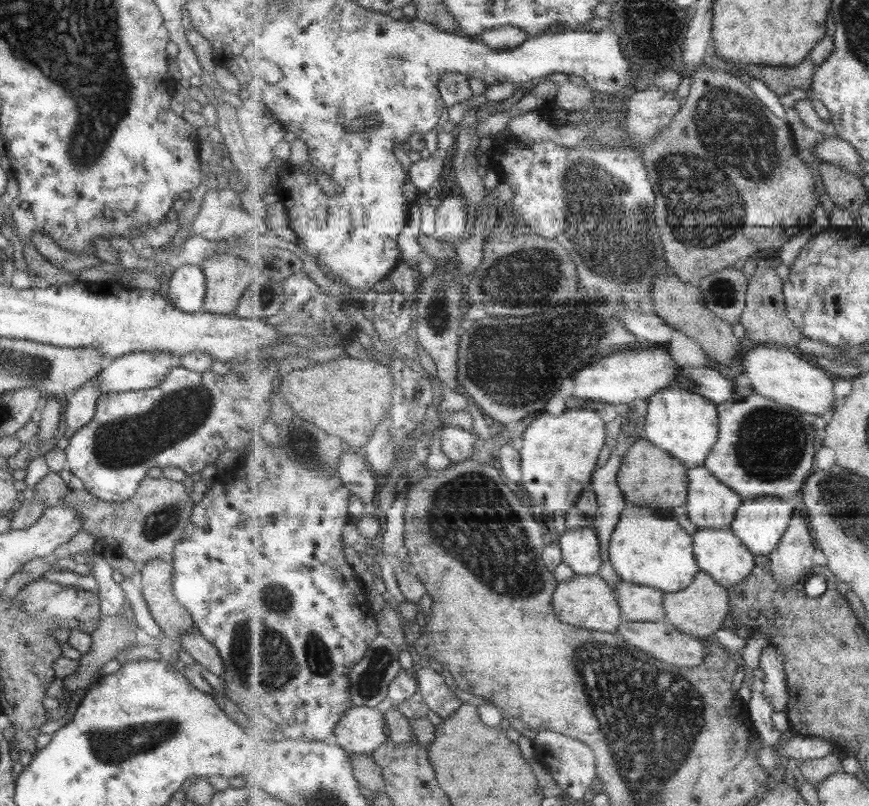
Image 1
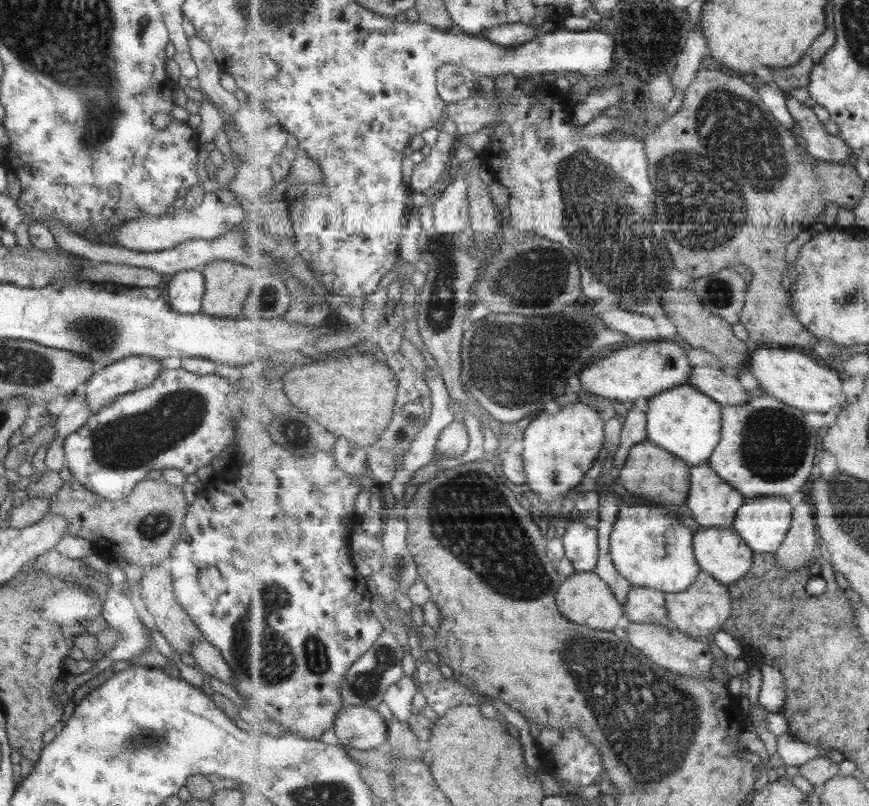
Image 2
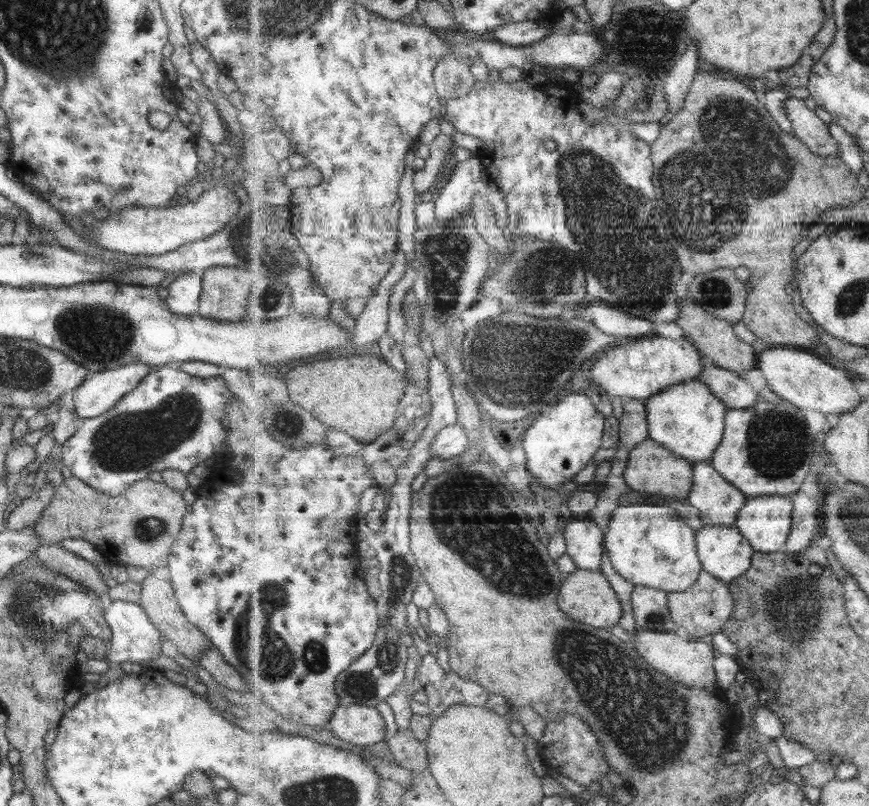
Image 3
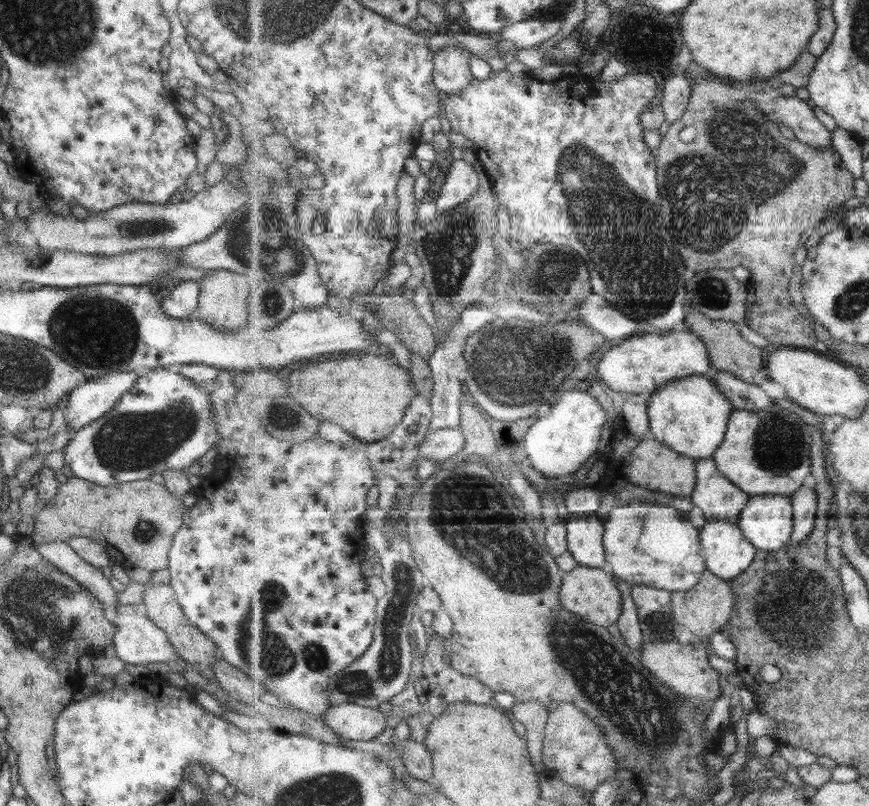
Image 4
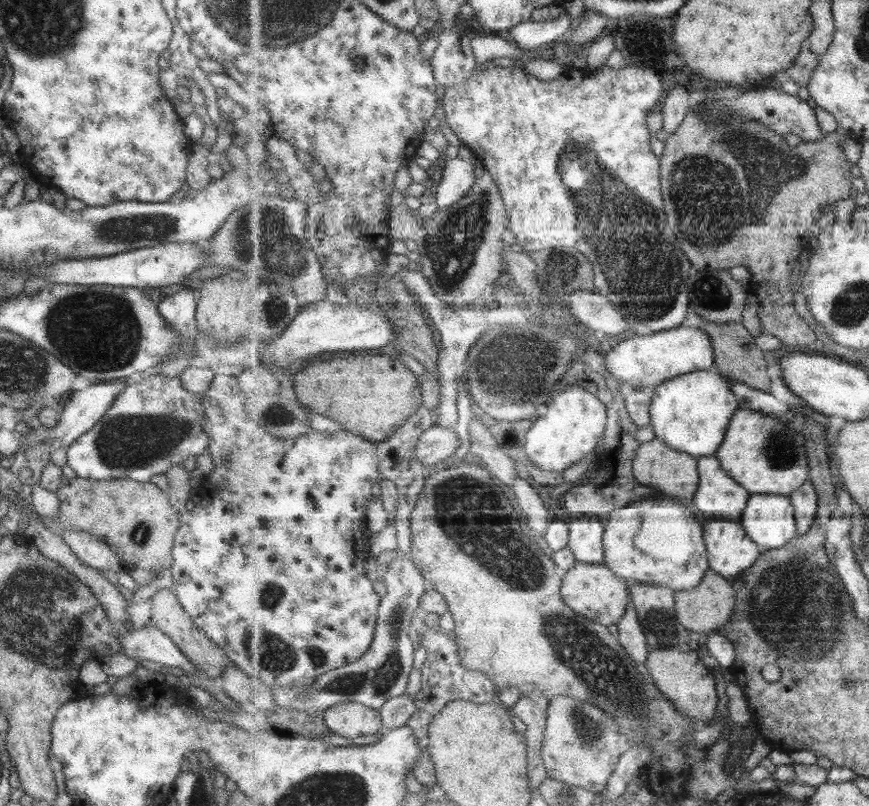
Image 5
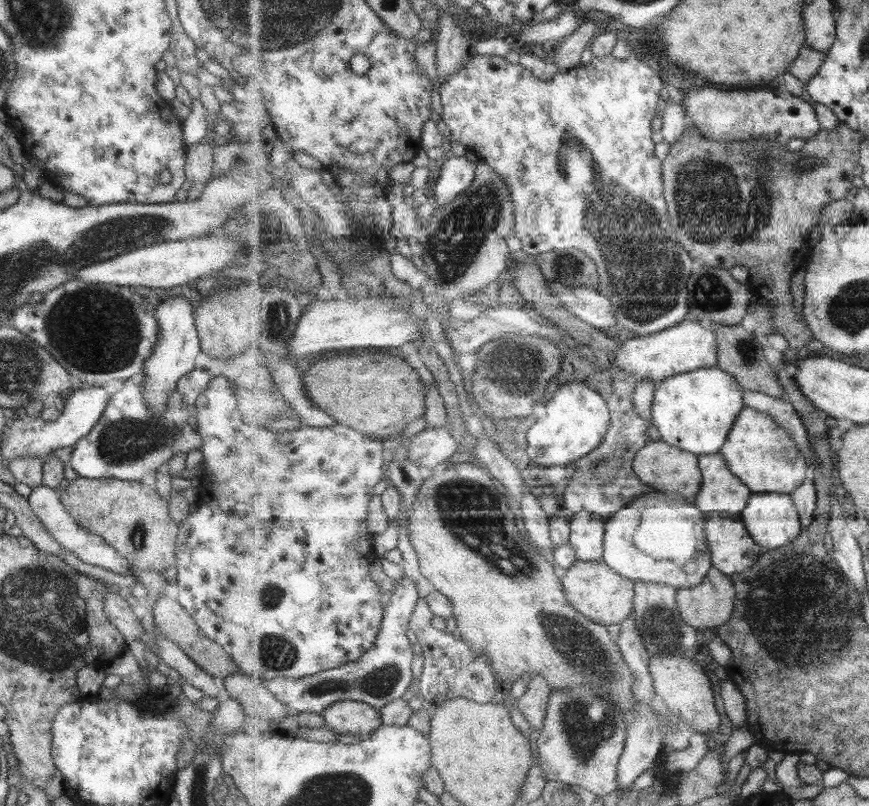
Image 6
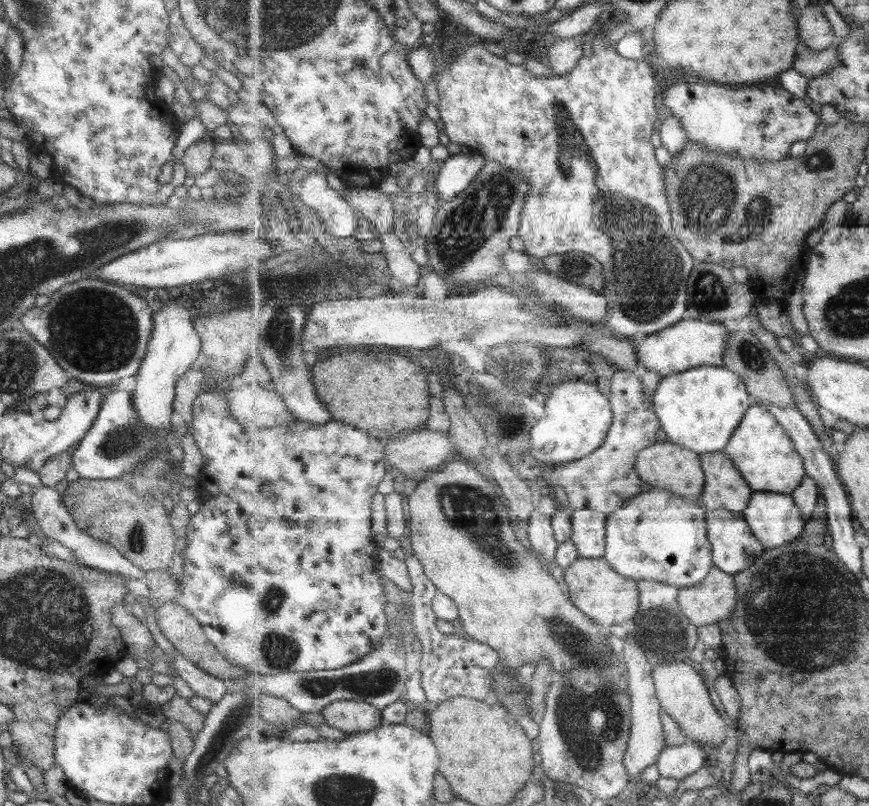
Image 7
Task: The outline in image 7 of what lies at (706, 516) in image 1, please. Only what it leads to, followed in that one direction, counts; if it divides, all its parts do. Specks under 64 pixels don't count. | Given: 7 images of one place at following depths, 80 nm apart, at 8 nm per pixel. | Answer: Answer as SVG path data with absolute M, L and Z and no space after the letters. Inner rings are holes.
M723 451L711 452L701 455L701 463L706 477L702 500L707 512L741 514L749 506L753 491L732 458Z

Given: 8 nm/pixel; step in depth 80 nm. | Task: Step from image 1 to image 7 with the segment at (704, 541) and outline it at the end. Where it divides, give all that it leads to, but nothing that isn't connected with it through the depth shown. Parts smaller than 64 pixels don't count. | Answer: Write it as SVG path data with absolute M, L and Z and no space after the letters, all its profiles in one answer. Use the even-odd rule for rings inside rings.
M708 511L707 521L714 565L723 572L737 574L747 570L766 549L741 514Z

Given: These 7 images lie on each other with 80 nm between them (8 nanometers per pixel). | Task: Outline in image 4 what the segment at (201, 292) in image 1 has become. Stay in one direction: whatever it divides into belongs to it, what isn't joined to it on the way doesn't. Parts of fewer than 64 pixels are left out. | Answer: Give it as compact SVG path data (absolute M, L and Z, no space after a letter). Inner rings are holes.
M193 280L176 282L177 286L171 290L171 294L161 299L161 308L174 319L192 318L198 305L199 283Z

